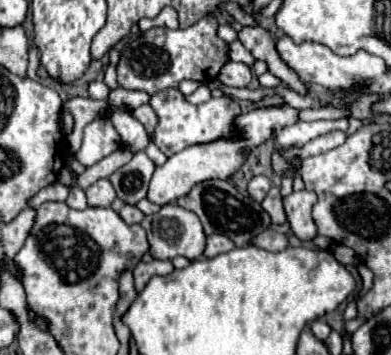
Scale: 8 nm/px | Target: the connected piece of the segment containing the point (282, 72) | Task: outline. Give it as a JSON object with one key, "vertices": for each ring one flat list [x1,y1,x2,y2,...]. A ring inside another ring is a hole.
{"vertices":[[245,26,239,32,241,44,255,56,255,60,263,60,273,76,277,76,285,86,295,90,297,94,307,94,307,84,299,80,299,76,283,62,279,52,275,50,275,38,261,26]]}

